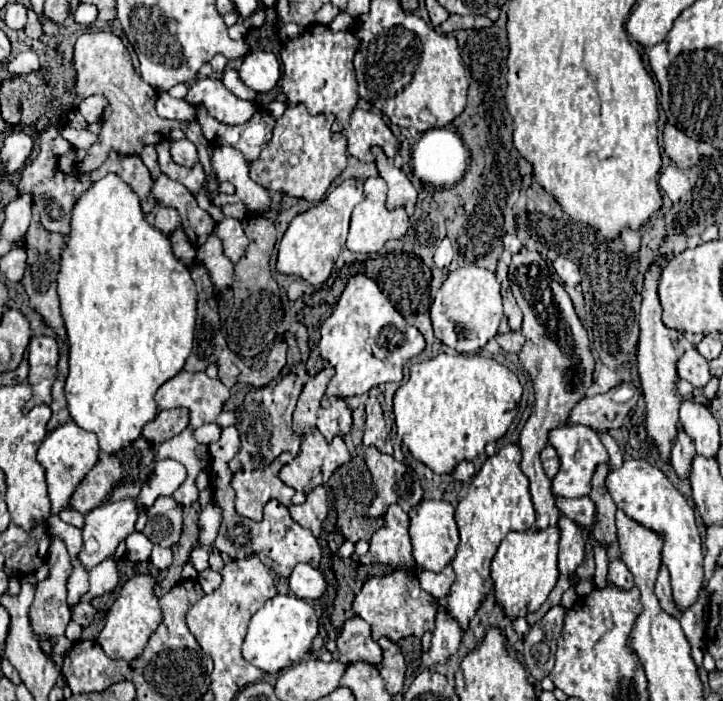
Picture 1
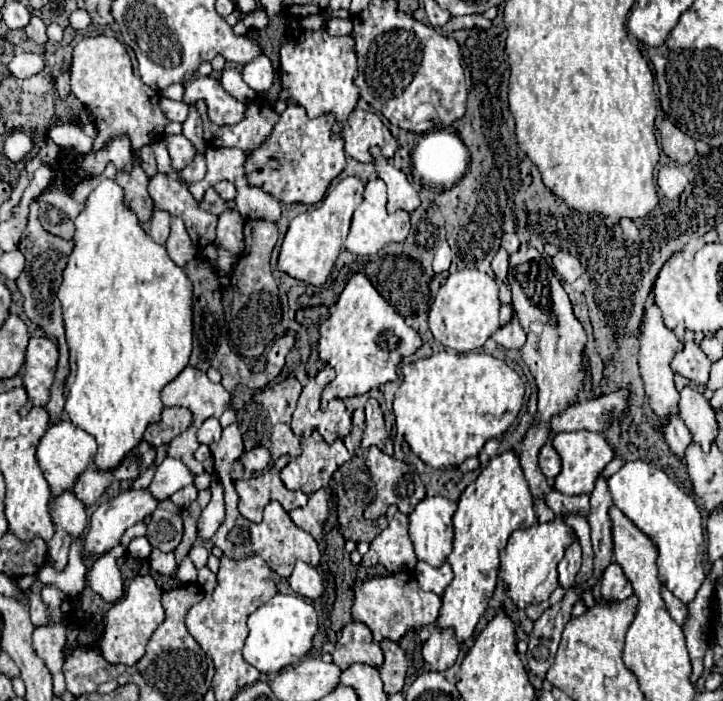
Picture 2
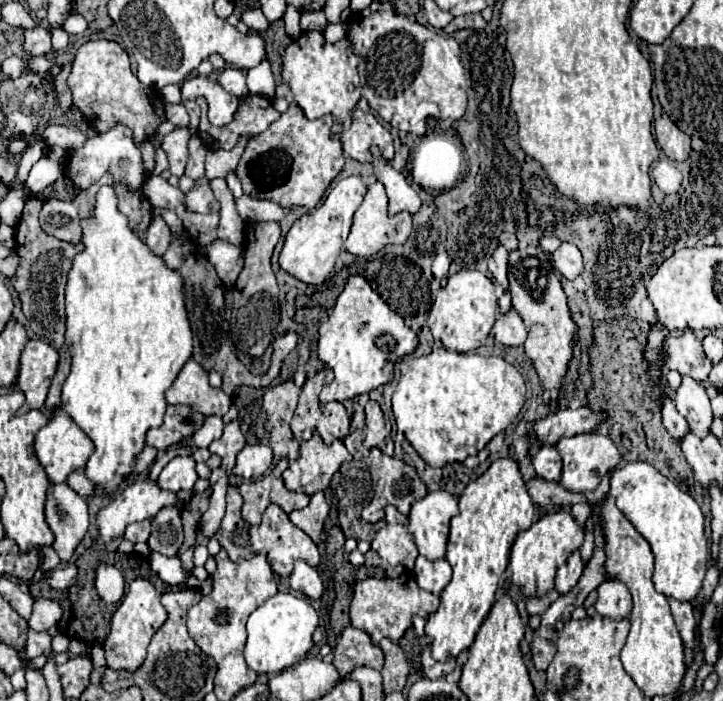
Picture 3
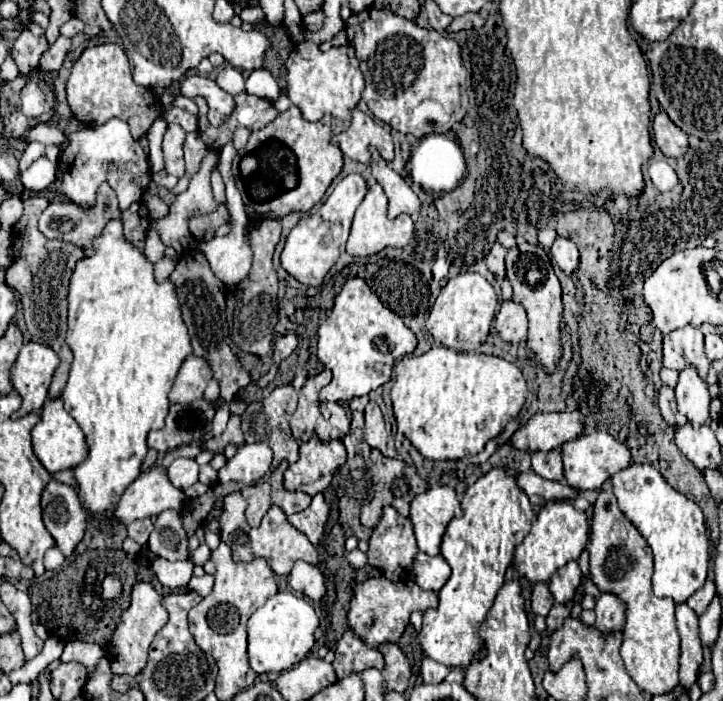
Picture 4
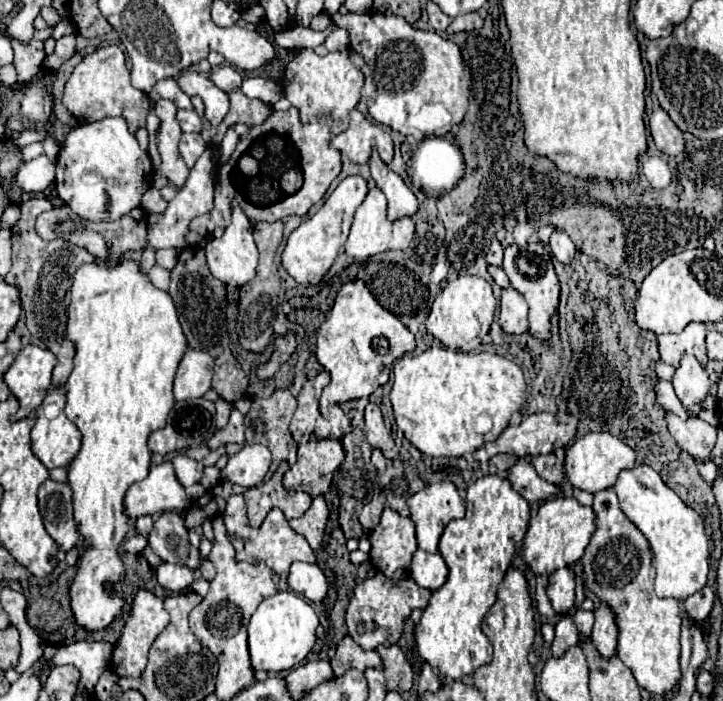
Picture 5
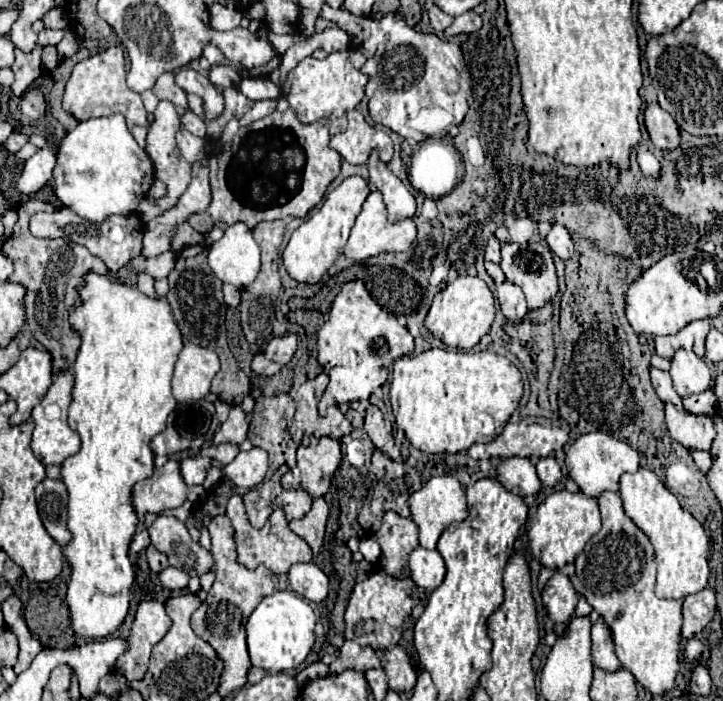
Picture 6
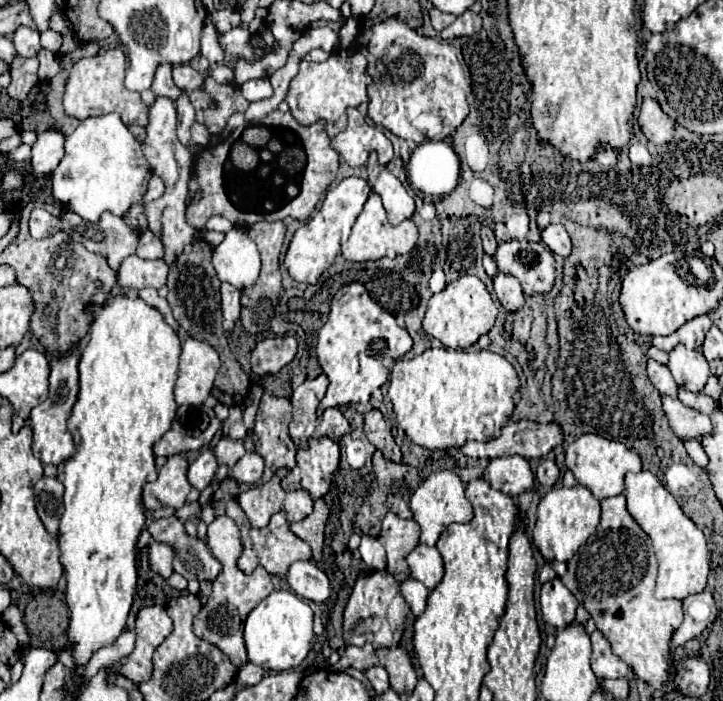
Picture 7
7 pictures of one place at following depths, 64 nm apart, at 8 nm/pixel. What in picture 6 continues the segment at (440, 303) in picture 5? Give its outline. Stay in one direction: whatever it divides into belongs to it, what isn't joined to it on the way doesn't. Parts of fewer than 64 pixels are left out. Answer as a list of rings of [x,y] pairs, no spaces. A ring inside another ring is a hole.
[[[458,276],[442,292],[434,296],[424,326],[432,332],[434,338],[444,342],[446,346],[470,350],[490,330],[494,316],[496,316],[496,306],[486,282],[480,280],[478,276]]]

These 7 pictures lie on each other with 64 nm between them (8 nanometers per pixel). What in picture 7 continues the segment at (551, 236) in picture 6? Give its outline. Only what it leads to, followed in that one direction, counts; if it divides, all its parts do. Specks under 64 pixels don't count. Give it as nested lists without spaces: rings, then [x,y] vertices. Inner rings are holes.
[[[548,224],[546,228],[540,228],[540,240],[554,252],[560,256],[568,256],[570,254],[570,236],[566,232],[566,228],[562,224]]]

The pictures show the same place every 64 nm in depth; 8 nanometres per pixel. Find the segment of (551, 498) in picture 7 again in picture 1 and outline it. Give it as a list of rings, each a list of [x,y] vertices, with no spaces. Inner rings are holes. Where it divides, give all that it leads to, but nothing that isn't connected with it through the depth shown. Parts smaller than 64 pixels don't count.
[[[548,526],[544,530],[528,530],[528,532],[510,532],[494,560],[492,560],[492,578],[494,578],[494,588],[496,588],[496,598],[500,606],[504,608],[508,618],[518,618],[528,612],[538,610],[552,588],[558,582],[558,542],[560,542],[560,528],[558,526]]]

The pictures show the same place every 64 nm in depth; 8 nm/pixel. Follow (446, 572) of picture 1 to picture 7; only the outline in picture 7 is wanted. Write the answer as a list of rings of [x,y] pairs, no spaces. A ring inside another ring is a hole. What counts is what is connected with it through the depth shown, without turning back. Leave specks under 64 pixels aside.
[[[426,544],[416,546],[408,556],[408,566],[412,578],[420,580],[428,590],[432,590],[442,580],[444,574],[442,556],[436,546],[426,546]]]

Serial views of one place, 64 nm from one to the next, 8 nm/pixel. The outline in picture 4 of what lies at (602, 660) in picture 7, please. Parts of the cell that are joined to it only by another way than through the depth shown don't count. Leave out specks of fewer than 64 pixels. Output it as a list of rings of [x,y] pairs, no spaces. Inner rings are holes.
[[[602,594],[596,602],[596,630],[602,636],[620,632],[624,626],[624,604],[614,594]]]

